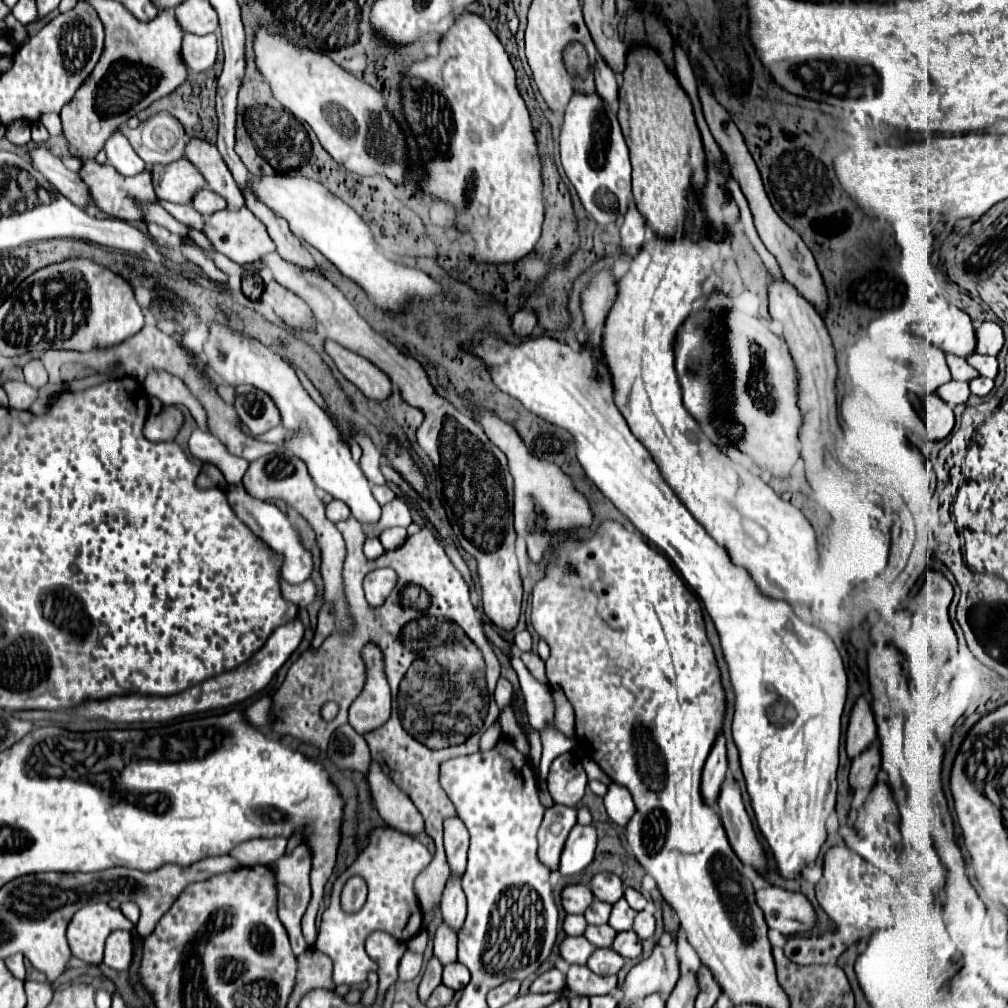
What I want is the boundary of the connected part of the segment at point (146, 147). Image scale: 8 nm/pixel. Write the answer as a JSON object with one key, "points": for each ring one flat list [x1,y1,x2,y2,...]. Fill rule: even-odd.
{"points":[[167,111,141,121,137,129,121,125,121,133,127,135,129,143,147,165,169,165,179,161,187,143,183,125]]}

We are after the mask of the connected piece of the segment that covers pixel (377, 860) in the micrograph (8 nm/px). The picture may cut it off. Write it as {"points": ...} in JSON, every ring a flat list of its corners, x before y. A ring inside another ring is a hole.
{"points":[[375,827,369,831,369,845,337,877,331,893,331,903,321,915,319,937,315,947,333,959,335,985,347,983,351,987,357,987,359,983,367,981,367,973,371,969,377,969,377,965,365,953,365,937,369,933,377,929,385,929,389,935,395,935,399,941,407,941,409,937,417,935,421,927,421,909,413,891,413,881,429,865,429,861,431,861,431,853,417,839,389,827],[353,875,361,875,367,881,369,895,363,909,351,915,341,909,339,895,343,883]]}

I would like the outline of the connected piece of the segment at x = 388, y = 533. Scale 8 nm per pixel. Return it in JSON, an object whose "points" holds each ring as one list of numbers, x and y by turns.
{"points":[[393,527,393,529,385,529,379,535,379,541,383,543,385,549,397,549,403,545,403,541,407,539,407,529,403,527]]}

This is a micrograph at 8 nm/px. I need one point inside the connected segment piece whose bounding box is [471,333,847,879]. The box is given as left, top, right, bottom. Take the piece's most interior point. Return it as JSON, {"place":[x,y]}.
{"place":[788,676]}

